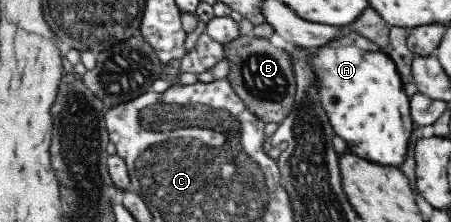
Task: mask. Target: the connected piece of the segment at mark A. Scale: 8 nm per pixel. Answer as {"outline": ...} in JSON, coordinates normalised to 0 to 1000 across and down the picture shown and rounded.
{"outline":[[[749,122],[749,135],[754,135],[749,167],[736,176],[736,185],[723,189],[718,212],[710,212],[710,230],[701,225],[701,257],[696,257],[701,351],[705,351],[701,405],[705,405],[705,432],[710,432],[710,477],[718,486],[718,509],[727,532],[727,554],[736,568],[738,595],[749,608],[754,626],[763,631],[772,689],[789,698],[798,707],[798,716],[807,716],[820,734],[834,734],[834,743],[847,752],[885,752],[891,725],[896,725],[905,671],[905,626],[909,626],[909,599],[914,599],[918,563],[914,563],[914,541],[909,536],[905,437],[896,423],[894,374],[887,365],[878,297],[854,230],[845,230],[838,207],[818,189],[812,171],[798,167],[783,131],[774,122]]]}

